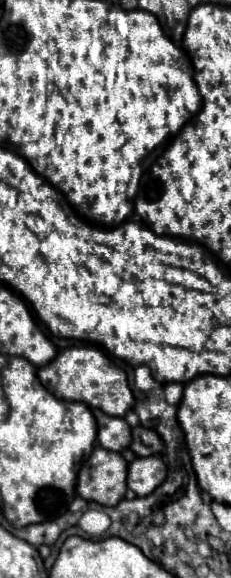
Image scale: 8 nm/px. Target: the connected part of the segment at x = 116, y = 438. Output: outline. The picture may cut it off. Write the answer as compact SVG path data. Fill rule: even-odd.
M92 409L98 423L98 443L108 451L122 451L130 445L130 427L122 417L104 415L102 411Z

